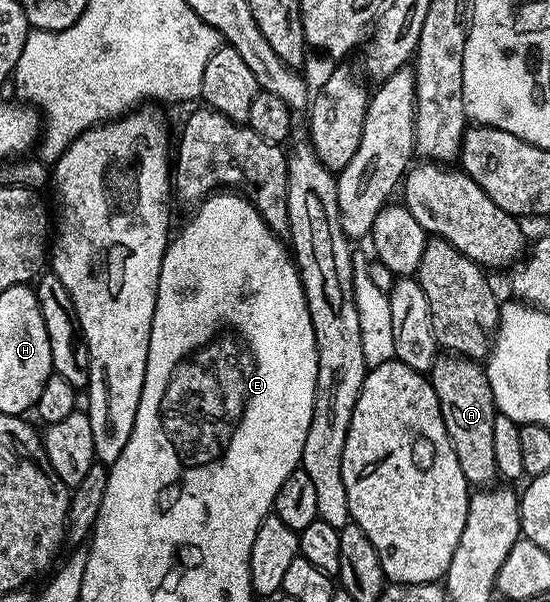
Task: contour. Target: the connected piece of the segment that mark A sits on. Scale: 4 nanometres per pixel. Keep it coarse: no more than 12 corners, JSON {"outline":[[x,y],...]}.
{"outline":[[449,353],[427,378],[474,488],[498,478],[484,366]]}

